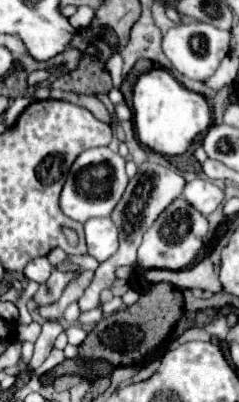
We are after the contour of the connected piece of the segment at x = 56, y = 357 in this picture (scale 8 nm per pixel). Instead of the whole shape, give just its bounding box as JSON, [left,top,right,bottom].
[34,348,65,377]

